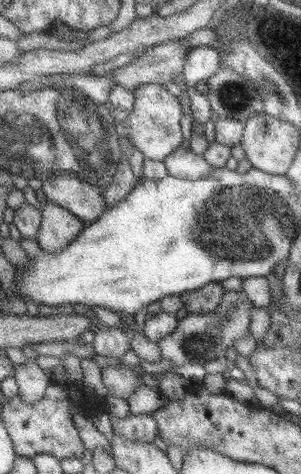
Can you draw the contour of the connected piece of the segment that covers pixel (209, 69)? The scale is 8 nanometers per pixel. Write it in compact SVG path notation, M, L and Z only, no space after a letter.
M198 45L186 53L183 77L189 87L196 87L198 82L207 82L222 68L223 56L213 47Z

